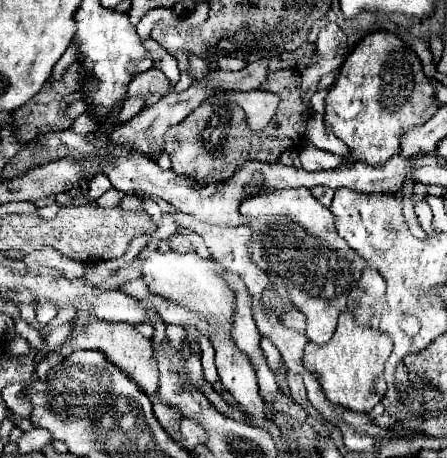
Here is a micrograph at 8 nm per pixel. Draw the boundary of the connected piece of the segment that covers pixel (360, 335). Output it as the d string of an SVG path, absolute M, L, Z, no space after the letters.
M342 311L336 333L326 345L308 343L302 355L304 367L318 377L328 401L352 411L368 413L386 393L384 363L392 353L392 339L372 327L358 325L350 311Z

